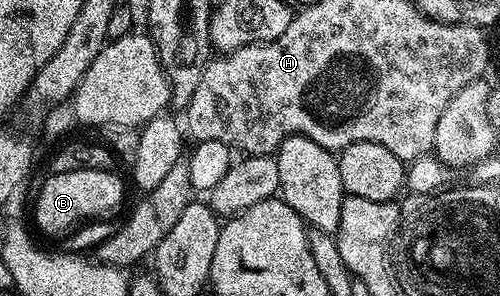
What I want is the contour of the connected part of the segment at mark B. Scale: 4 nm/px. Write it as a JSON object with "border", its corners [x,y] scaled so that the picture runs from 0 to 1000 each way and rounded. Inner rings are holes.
{"border":[[[152,574],[140,584],[92,591],[74,679],[66,689],[66,743],[90,797],[122,797],[168,743],[194,743],[226,716],[250,676],[250,622],[236,584],[206,574]]]}

